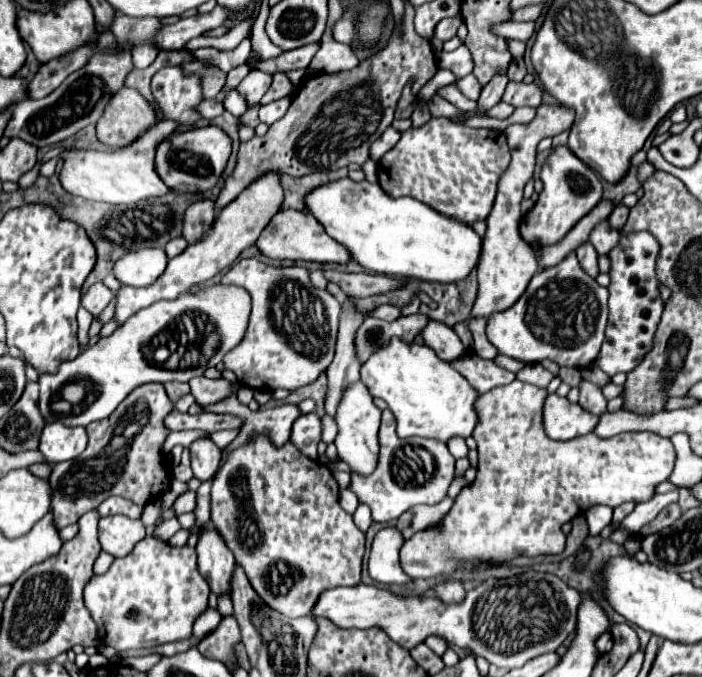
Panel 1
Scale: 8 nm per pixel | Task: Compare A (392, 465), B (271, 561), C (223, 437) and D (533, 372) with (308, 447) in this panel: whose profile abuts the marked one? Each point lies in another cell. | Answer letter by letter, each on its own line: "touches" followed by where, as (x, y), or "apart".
A: apart
B: touches (301, 451)
C: apart
D: apart

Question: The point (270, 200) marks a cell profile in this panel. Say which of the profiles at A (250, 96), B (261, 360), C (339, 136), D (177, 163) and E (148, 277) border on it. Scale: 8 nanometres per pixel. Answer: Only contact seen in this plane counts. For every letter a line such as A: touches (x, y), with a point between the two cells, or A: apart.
A: apart
B: touches (230, 266)
C: touches (248, 185)
D: apart
E: touches (151, 283)

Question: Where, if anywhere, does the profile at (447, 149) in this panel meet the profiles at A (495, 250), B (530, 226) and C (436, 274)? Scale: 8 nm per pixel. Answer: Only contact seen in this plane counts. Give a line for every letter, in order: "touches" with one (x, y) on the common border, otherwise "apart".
A: touches (502, 174)
B: apart
C: touches (423, 203)

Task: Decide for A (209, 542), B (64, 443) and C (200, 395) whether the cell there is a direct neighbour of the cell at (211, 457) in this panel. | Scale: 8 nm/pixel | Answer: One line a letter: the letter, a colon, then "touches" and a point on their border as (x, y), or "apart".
A: apart
B: apart
C: apart

